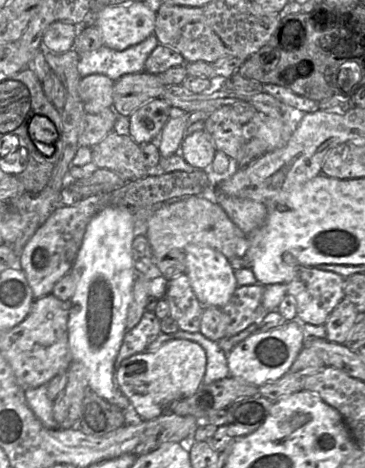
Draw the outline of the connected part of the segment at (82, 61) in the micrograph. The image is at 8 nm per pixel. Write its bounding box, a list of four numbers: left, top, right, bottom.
[78,33,158,81]

